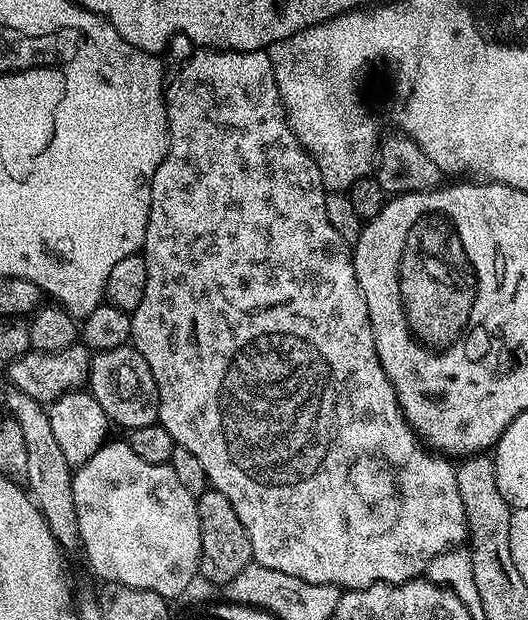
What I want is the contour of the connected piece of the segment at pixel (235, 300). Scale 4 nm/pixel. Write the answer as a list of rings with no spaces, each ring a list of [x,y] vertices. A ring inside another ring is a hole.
[[[198,50],[195,56],[186,60],[186,65],[174,76],[174,81],[165,85],[166,93],[166,121],[170,127],[170,145],[166,148],[166,157],[160,162],[156,174],[152,178],[152,194],[150,195],[150,213],[146,227],[146,242],[144,255],[148,270],[148,286],[144,286],[144,299],[140,306],[131,315],[132,346],[148,362],[148,370],[152,370],[152,378],[158,387],[158,423],[172,434],[175,445],[184,450],[192,450],[196,458],[200,458],[200,466],[204,466],[206,479],[212,485],[213,491],[224,494],[228,502],[232,502],[232,510],[236,510],[236,518],[244,526],[252,546],[253,563],[268,566],[268,570],[280,570],[280,574],[292,574],[292,578],[300,578],[304,582],[313,584],[334,584],[340,590],[367,588],[373,584],[407,584],[409,580],[417,580],[422,572],[431,567],[434,561],[445,557],[446,553],[465,545],[468,540],[464,502],[460,502],[460,486],[456,482],[456,468],[445,455],[431,450],[419,440],[413,428],[406,422],[406,416],[398,404],[398,396],[394,392],[388,374],[384,374],[384,366],[380,366],[380,358],[376,354],[376,342],[372,334],[372,326],[368,318],[368,306],[360,286],[356,282],[354,269],[354,253],[351,245],[336,234],[332,222],[328,222],[326,197],[328,191],[321,180],[321,172],[309,153],[302,148],[296,134],[290,129],[290,121],[286,117],[285,107],[282,105],[280,90],[274,77],[273,64],[270,61],[269,51],[261,52],[224,52],[221,50]]]

